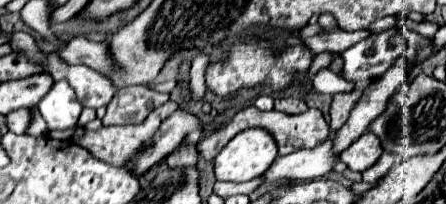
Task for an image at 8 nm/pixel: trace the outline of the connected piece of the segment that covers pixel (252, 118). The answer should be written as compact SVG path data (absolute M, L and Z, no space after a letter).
M247 106L247 108L239 110L239 112L233 116L233 120L223 128L223 134L221 134L221 136L215 134L215 136L209 136L207 140L201 140L201 142L197 144L199 154L201 154L205 160L213 160L213 158L223 150L223 146L225 146L237 132L241 132L241 130L245 130L245 128L249 128L249 126L263 126L263 128L267 128L269 132L273 132L273 138L277 140L277 146L279 146L279 154L281 154L281 156L291 154L291 152L295 152L295 150L299 150L299 148L313 148L313 146L321 144L321 142L327 138L327 134L329 134L329 124L325 122L321 110L317 110L317 108L309 108L309 110L303 112L303 114L285 114L285 112L279 112L279 110L261 112L261 110L257 110L255 106Z

